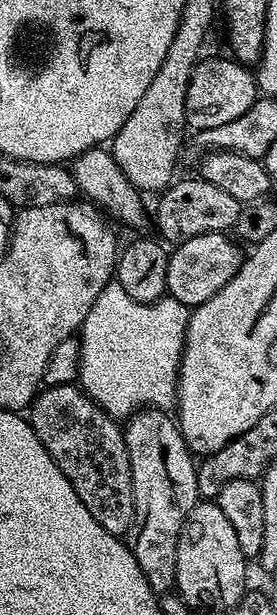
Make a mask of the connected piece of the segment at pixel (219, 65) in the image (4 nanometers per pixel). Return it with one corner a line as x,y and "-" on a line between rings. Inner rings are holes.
232,56
226,58
202,57
191,72
191,80
187,84
187,100
185,101
185,124
194,131
207,128
219,128
219,124
227,124
237,120
247,112
259,97
259,87
254,71

